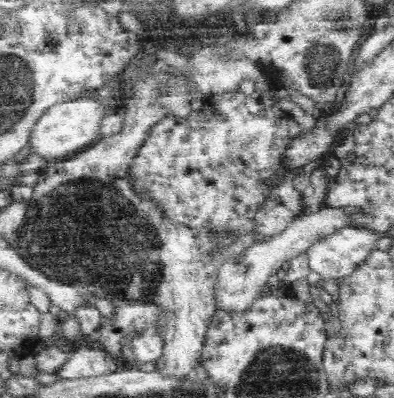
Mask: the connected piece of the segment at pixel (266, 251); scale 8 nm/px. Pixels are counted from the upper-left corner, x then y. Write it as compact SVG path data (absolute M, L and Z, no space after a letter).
M326 206L320 212L296 216L294 221L280 234L272 235L269 242L253 247L245 258L242 258L242 261L230 262L220 270L220 278L216 284L217 307L230 307L235 311L248 306L261 290L266 289L266 282L270 275L286 267L287 263L298 254L308 252L314 244L327 238L326 236L335 234L345 227L359 227L362 214L363 208L356 206L342 206L342 208Z

